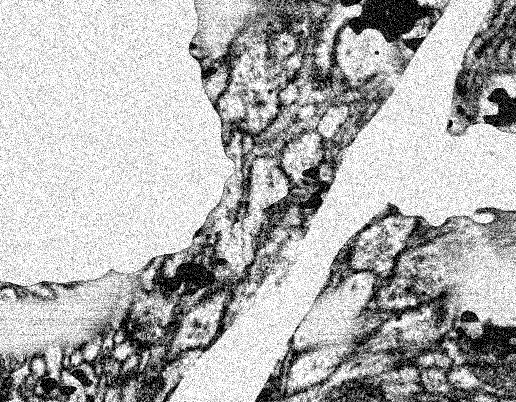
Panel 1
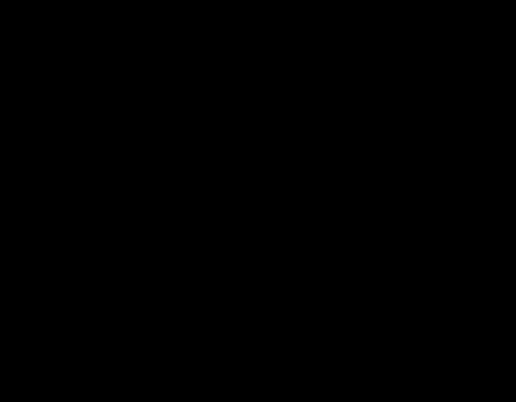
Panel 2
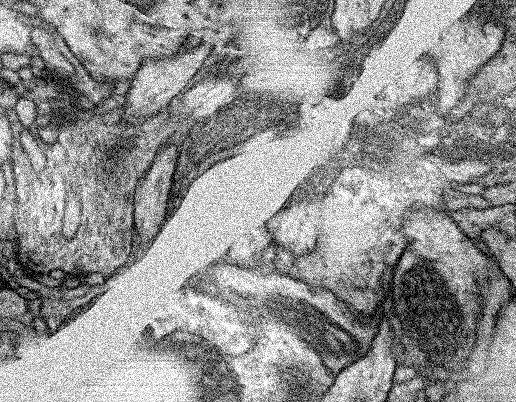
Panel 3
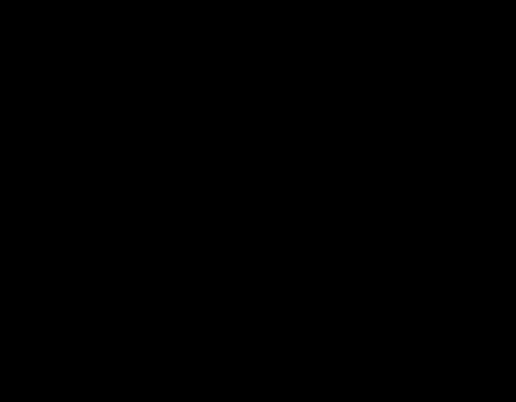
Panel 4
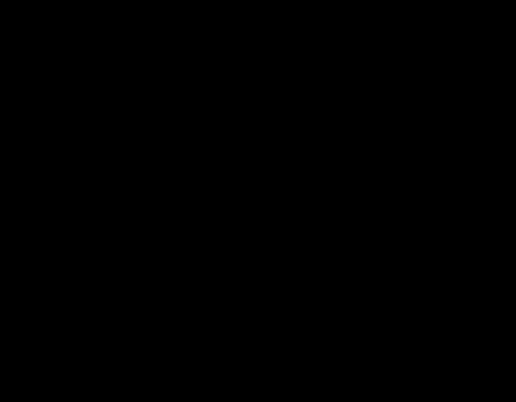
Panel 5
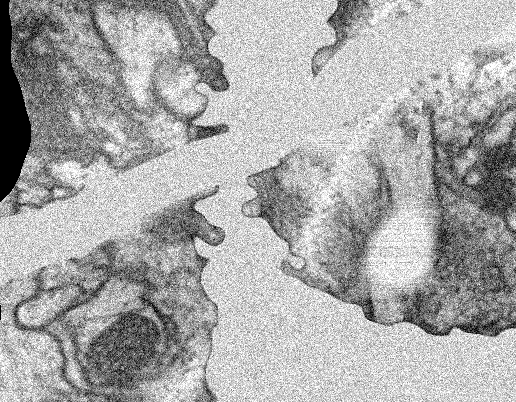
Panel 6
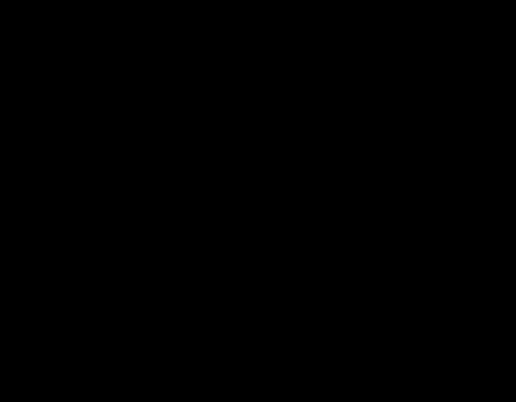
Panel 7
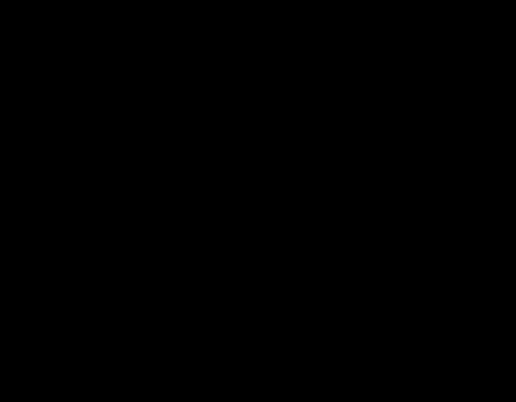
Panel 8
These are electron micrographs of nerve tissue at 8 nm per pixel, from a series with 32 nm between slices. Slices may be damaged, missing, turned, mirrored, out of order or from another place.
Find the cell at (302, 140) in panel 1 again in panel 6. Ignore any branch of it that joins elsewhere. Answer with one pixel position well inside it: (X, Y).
(295, 171)

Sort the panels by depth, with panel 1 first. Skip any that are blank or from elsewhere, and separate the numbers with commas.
1, 6, 3

